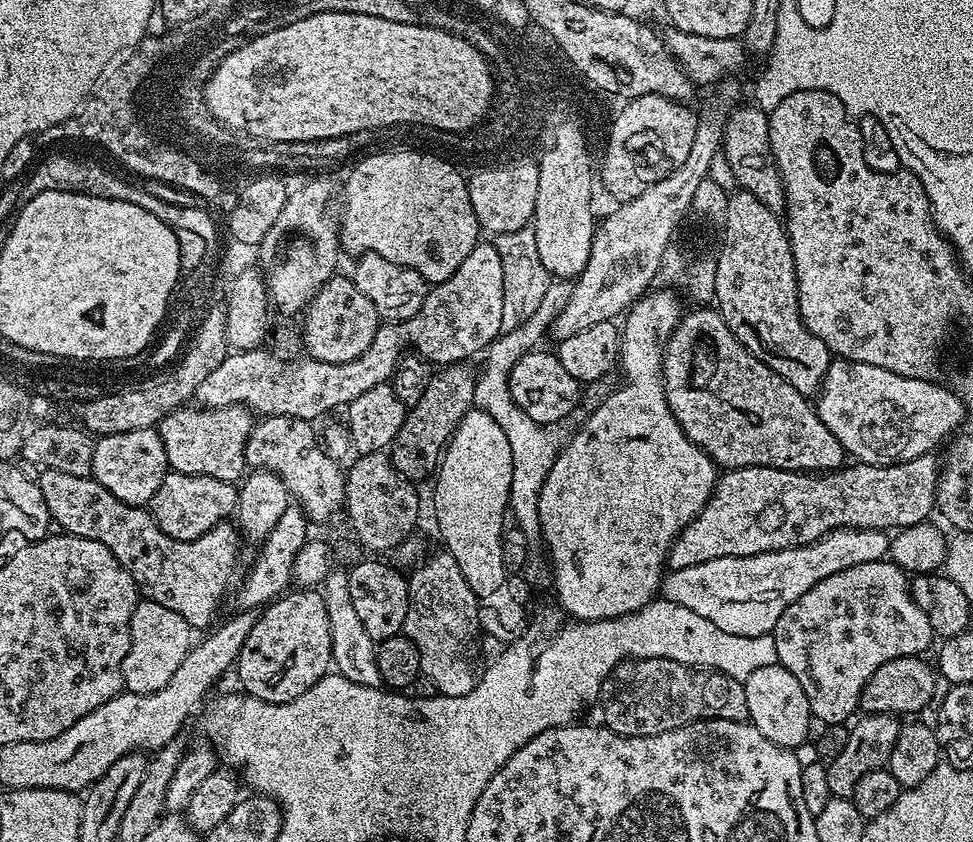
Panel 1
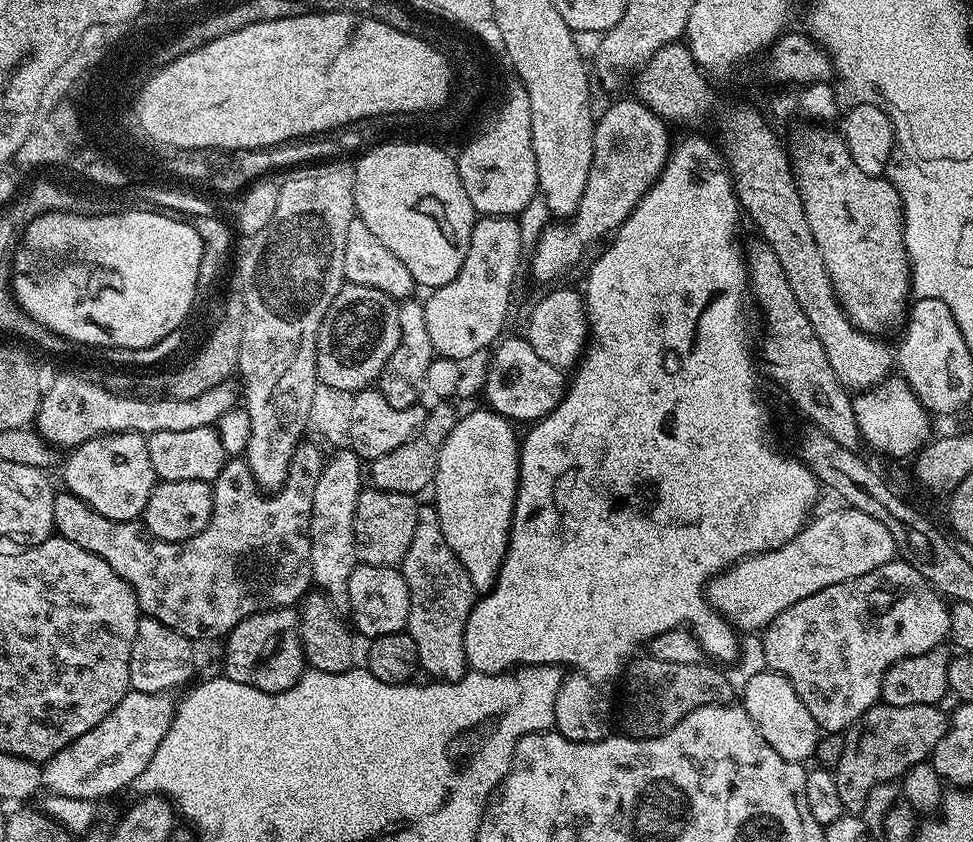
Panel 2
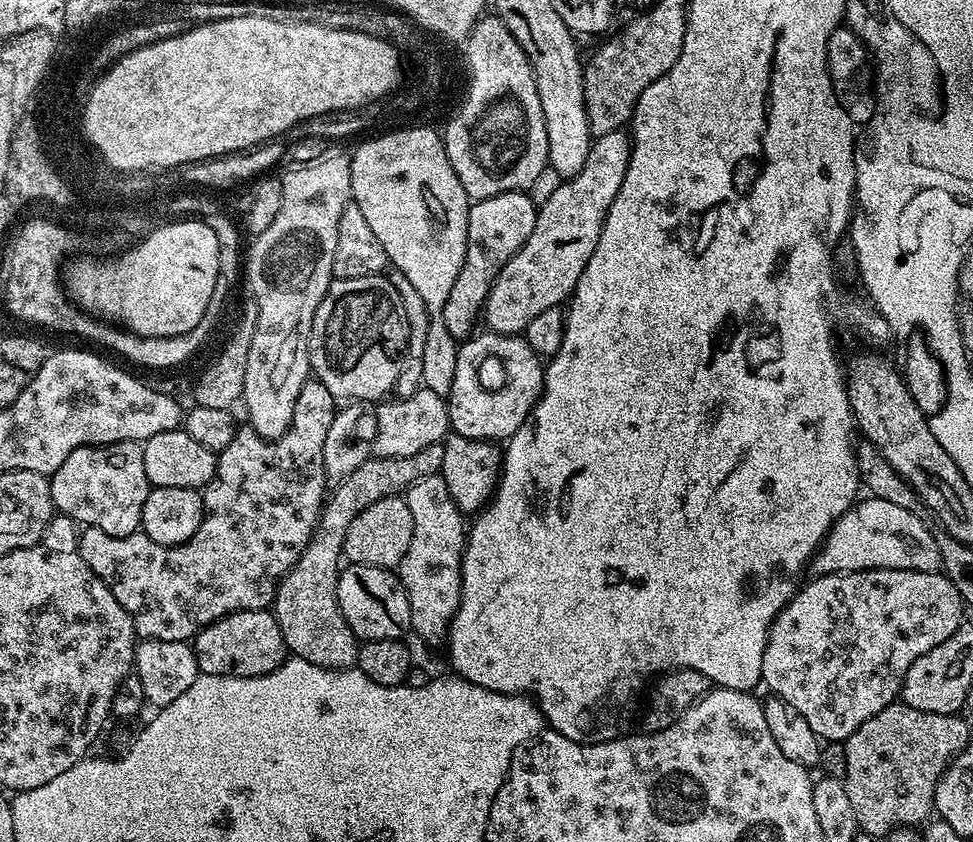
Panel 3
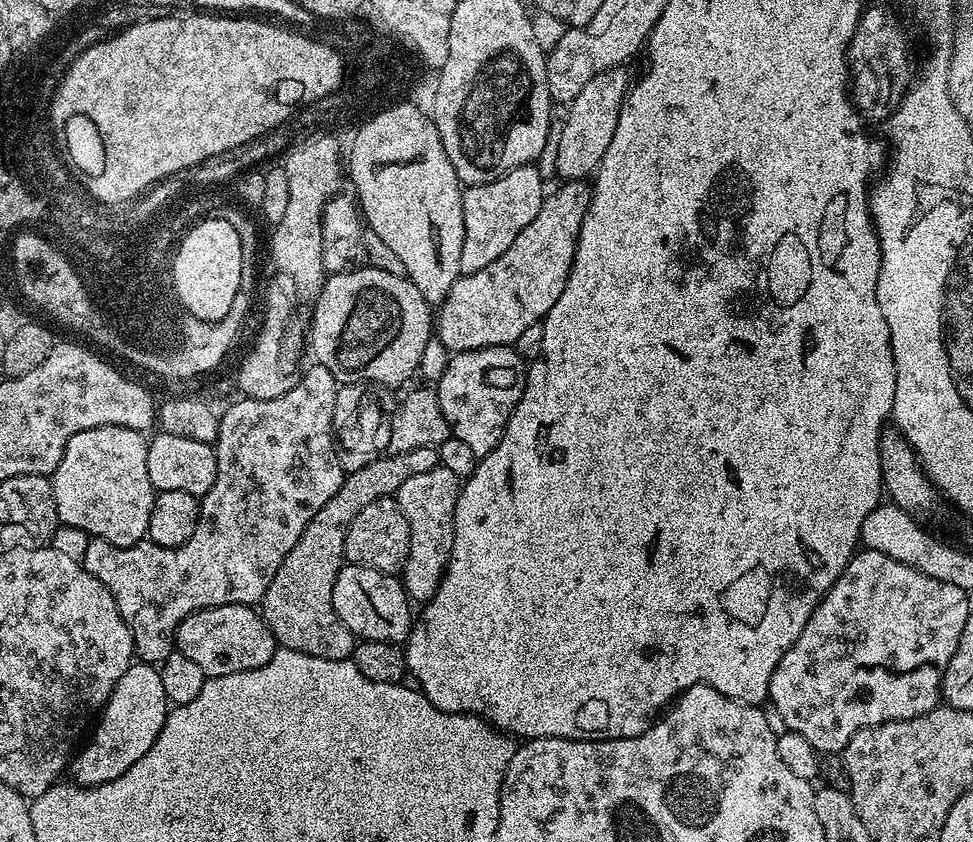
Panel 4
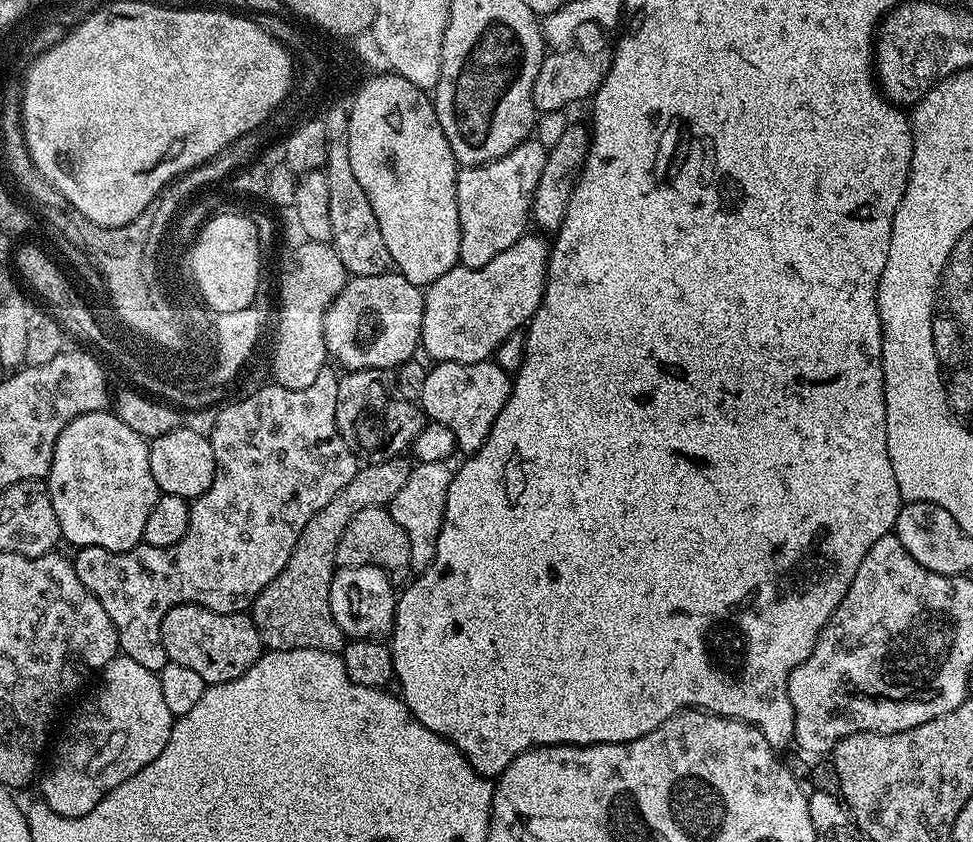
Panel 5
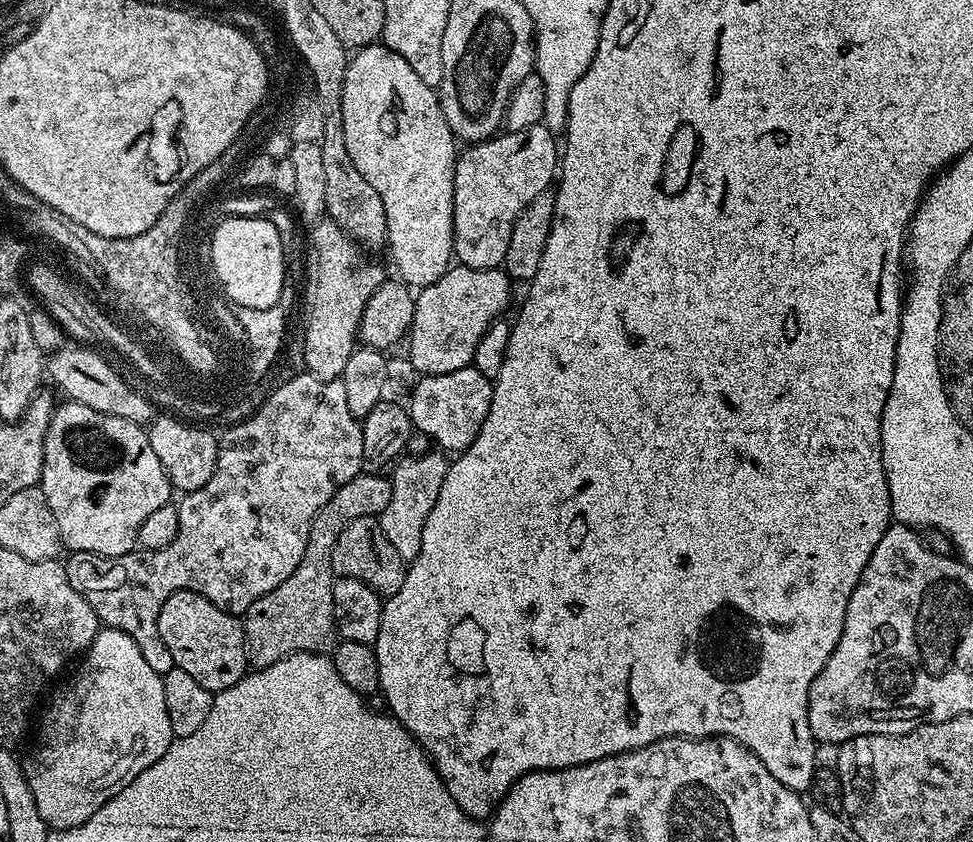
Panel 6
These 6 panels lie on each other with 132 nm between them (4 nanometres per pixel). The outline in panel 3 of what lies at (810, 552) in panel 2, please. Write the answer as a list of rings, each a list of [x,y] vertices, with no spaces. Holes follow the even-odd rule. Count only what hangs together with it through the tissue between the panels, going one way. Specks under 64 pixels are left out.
[[[860,498],[852,507],[847,508],[834,523],[832,529],[824,535],[824,543],[816,549],[816,555],[810,561],[810,568],[816,576],[829,576],[830,574],[840,574],[842,572],[865,572],[871,568],[889,568],[890,570],[906,570],[914,569],[917,572],[935,572],[941,567],[941,552],[937,544],[935,533],[928,530],[927,526],[920,520],[920,516],[910,510],[906,510],[902,506],[894,506],[894,502],[886,502],[875,498]]]

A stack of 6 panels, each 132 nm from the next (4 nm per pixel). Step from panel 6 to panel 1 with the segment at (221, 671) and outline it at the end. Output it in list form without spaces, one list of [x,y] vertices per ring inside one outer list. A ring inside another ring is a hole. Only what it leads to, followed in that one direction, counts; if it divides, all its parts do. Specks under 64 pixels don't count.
[[[289,590],[277,596],[261,611],[253,630],[246,637],[234,665],[234,673],[240,679],[243,691],[249,696],[271,704],[285,704],[310,690],[333,667],[332,647],[330,646],[330,622],[326,618],[324,598],[316,590]]]

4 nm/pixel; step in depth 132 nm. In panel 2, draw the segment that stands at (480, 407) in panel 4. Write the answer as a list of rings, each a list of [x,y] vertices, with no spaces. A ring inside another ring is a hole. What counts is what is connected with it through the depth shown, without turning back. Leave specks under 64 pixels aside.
[[[527,338],[501,339],[495,345],[492,354],[492,361],[488,364],[488,377],[484,380],[483,402],[492,411],[511,422],[519,422],[518,420],[535,422],[551,414],[564,401],[565,373],[550,366],[550,362],[538,358],[538,354],[534,354],[534,346],[530,346]]]

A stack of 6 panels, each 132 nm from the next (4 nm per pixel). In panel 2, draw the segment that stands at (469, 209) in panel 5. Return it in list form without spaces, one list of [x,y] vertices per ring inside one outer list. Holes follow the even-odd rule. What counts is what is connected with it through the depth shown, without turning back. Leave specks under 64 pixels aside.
[[[480,216],[477,219],[462,270],[446,286],[431,289],[428,300],[423,301],[426,329],[437,357],[464,362],[467,356],[476,356],[483,348],[491,349],[501,339],[523,248],[516,218]]]

